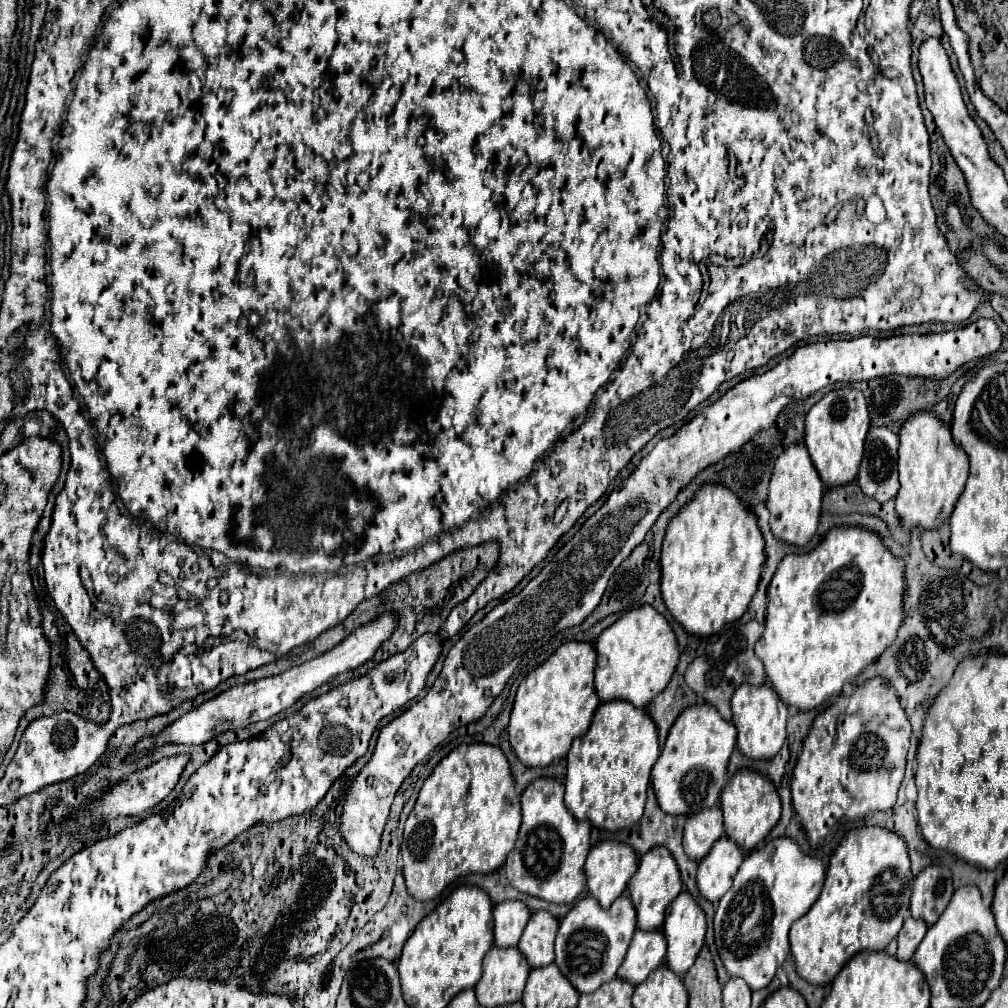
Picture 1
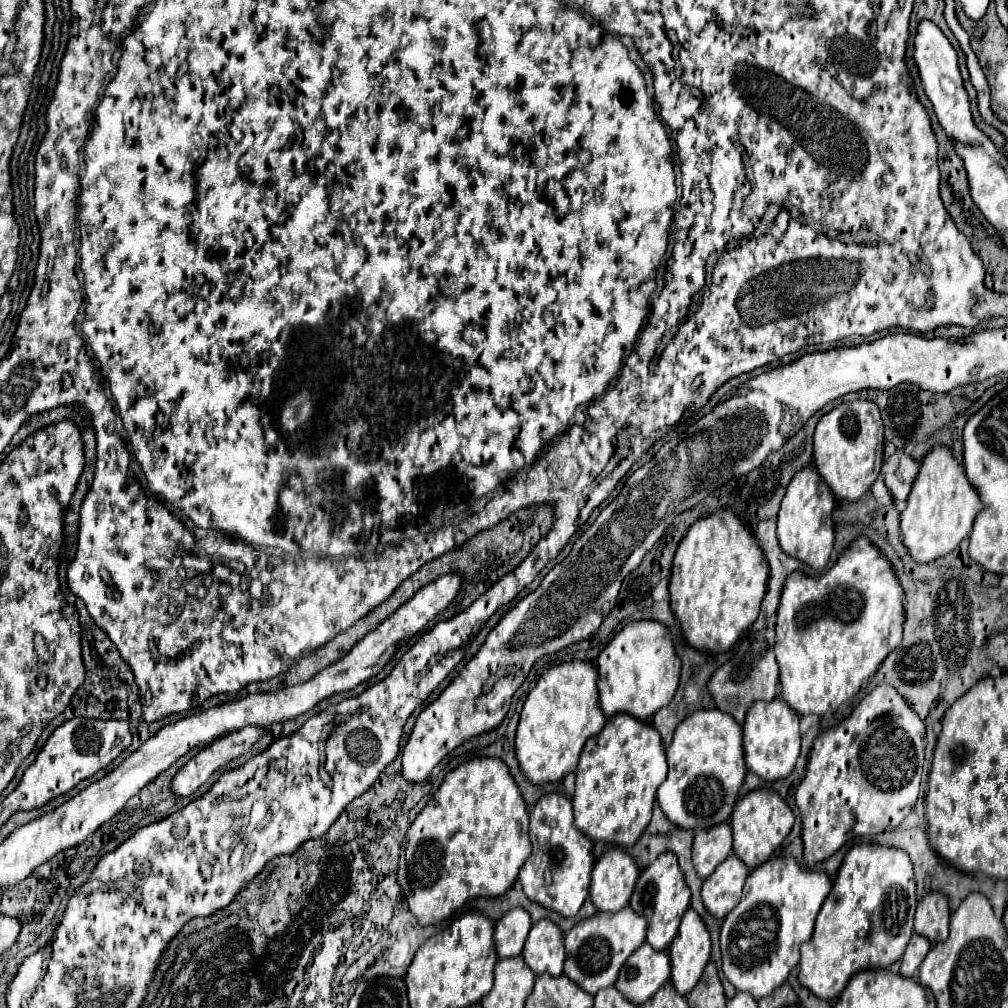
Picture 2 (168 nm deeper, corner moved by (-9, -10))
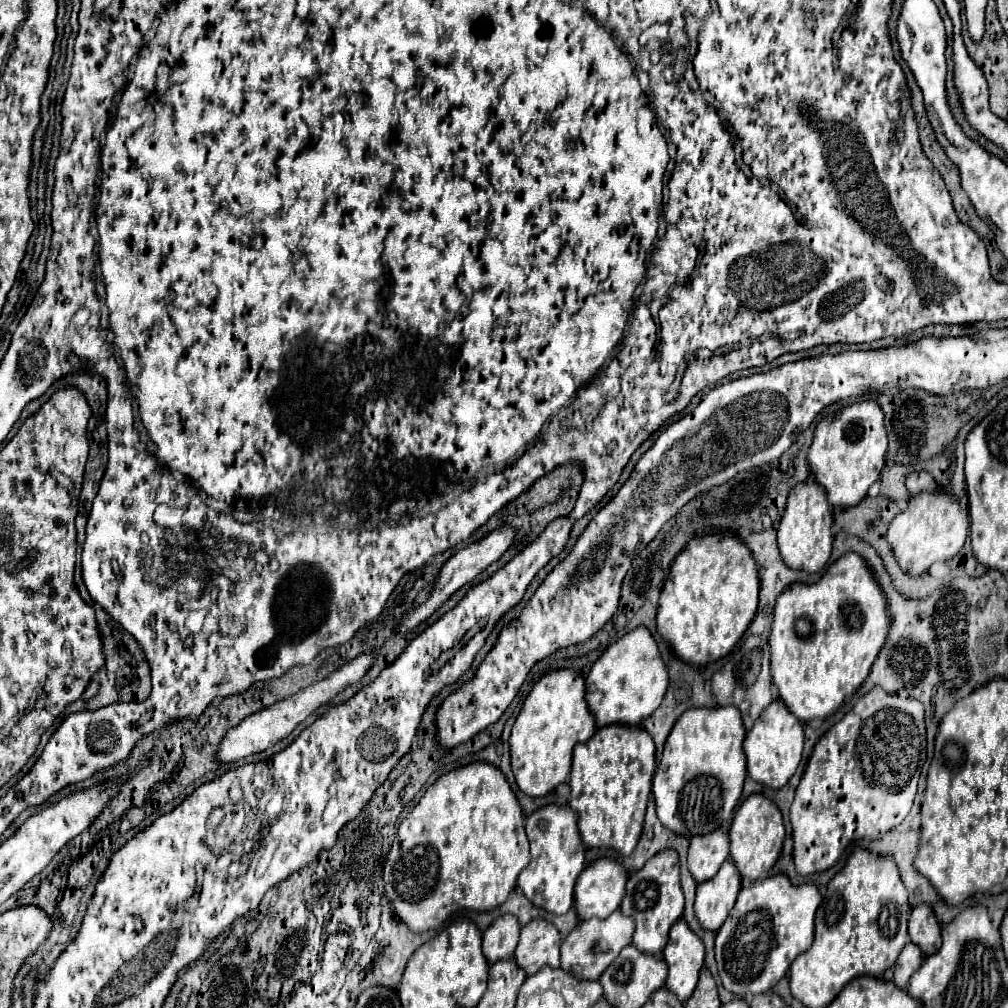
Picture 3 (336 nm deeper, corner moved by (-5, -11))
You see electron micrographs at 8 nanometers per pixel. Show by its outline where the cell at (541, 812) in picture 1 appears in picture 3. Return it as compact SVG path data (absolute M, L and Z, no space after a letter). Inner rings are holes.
M567 805L539 807L527 817L525 833L531 845L531 863L521 871L517 887L533 905L555 915L565 915L575 903L575 883L585 869L585 845L579 839L577 813Z

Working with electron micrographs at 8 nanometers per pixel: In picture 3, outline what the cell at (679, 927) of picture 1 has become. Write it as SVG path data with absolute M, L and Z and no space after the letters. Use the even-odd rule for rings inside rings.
M679 919L671 927L663 957L669 967L665 987L675 993L681 1003L685 1003L697 985L699 969L703 967L705 957L705 945L697 935L693 935L693 931L689 931L685 919Z

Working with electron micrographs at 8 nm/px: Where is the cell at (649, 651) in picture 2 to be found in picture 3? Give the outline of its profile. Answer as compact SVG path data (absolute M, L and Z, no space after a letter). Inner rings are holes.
M639 625L609 645L593 663L587 675L587 703L597 721L597 727L605 727L609 723L641 725L661 705L667 687L669 675L659 647L651 631L645 625Z

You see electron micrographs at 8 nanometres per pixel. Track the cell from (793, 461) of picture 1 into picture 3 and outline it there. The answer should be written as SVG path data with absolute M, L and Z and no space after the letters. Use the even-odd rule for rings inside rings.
M807 481L801 483L801 487L793 487L777 529L777 543L785 563L789 563L789 567L793 569L803 569L807 573L821 571L831 555L833 543L831 525L833 513L829 511L829 501L825 499L825 491L821 491L821 485Z

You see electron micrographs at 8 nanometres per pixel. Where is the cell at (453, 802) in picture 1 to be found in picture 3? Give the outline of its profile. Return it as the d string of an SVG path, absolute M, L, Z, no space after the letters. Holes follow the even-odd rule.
M477 761L477 763L469 763L465 767L459 767L459 769L453 769L445 775L441 775L427 791L425 795L419 799L419 803L415 805L415 809L403 819L403 823L399 825L397 829L397 845L393 847L391 855L387 857L387 863L385 863L385 869L383 869L383 891L385 891L385 897L393 903L393 909L395 909L395 915L399 919L403 919L403 923L409 925L409 929L413 933L423 933L423 931L429 931L429 929L439 929L449 915L453 915L455 911L459 909L473 909L473 911L491 911L495 907L499 907L501 903L505 903L505 899L509 897L509 893L513 891L515 887L515 881L519 877L519 873L523 871L523 867L529 863L529 843L527 843L527 837L525 837L525 817L523 817L523 811L517 803L517 797L515 793L511 791L503 771L491 763L483 763L483 761Z

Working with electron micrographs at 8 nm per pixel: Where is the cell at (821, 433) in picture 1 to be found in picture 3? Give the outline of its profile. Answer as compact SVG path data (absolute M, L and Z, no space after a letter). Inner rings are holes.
M861 401L827 415L817 423L807 459L813 477L825 489L829 503L833 507L853 507L879 479L885 465L885 453L887 431L883 411L875 401Z

